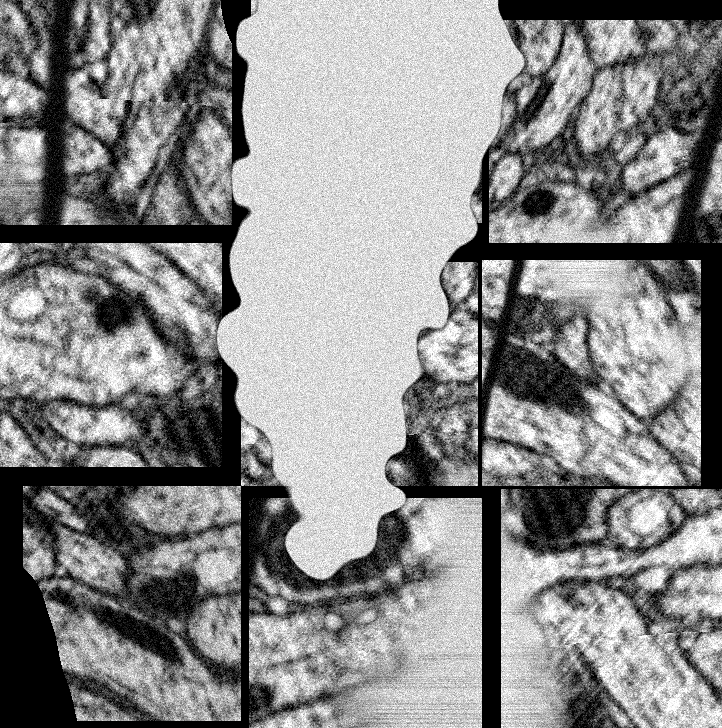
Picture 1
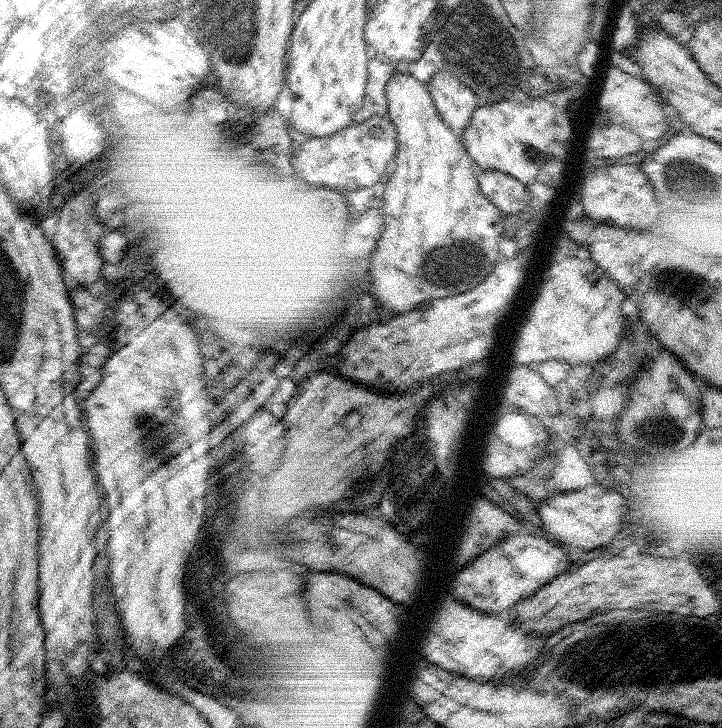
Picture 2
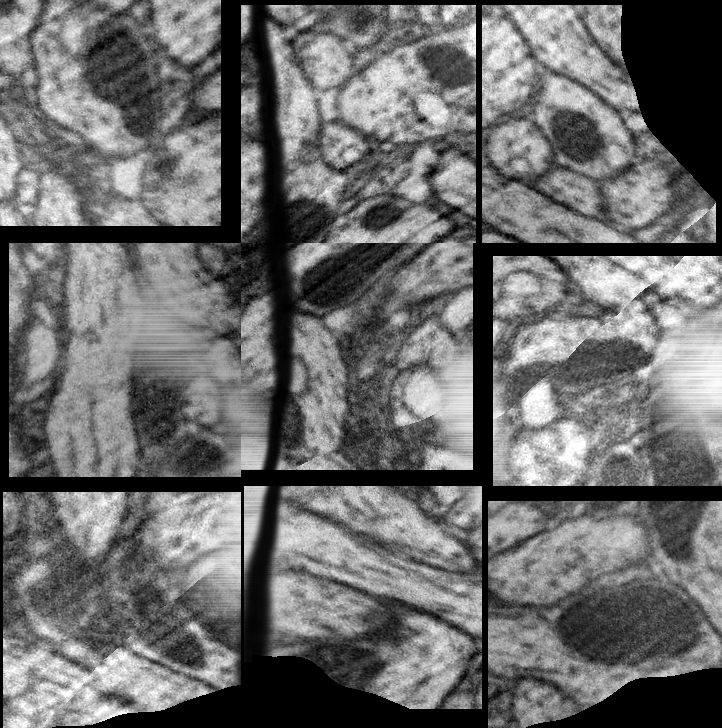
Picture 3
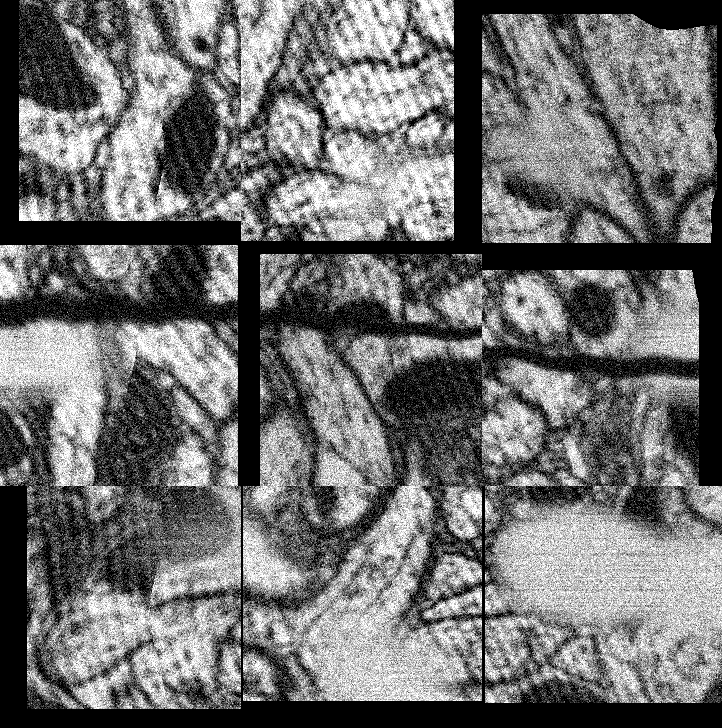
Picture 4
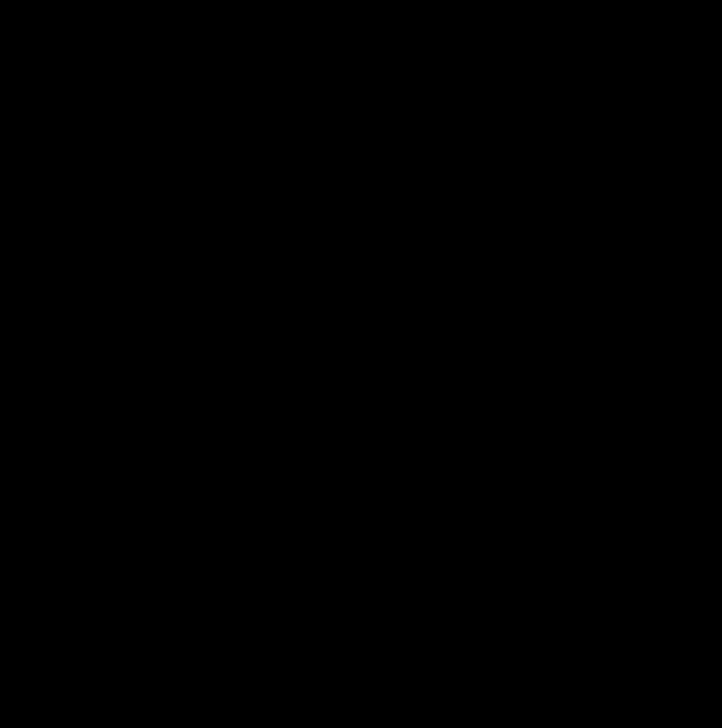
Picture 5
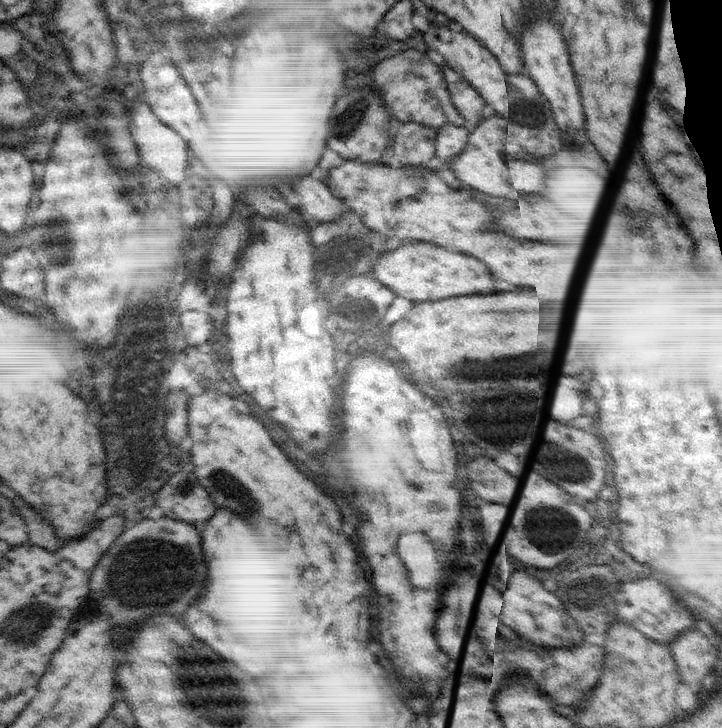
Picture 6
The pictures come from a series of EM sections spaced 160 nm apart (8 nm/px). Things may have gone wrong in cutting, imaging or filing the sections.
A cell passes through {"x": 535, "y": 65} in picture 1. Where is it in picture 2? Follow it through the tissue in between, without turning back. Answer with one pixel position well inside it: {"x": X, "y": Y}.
{"x": 356, "y": 156}

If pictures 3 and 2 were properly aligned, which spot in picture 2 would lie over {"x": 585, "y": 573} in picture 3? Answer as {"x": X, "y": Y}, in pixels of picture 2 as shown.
{"x": 602, "y": 610}

